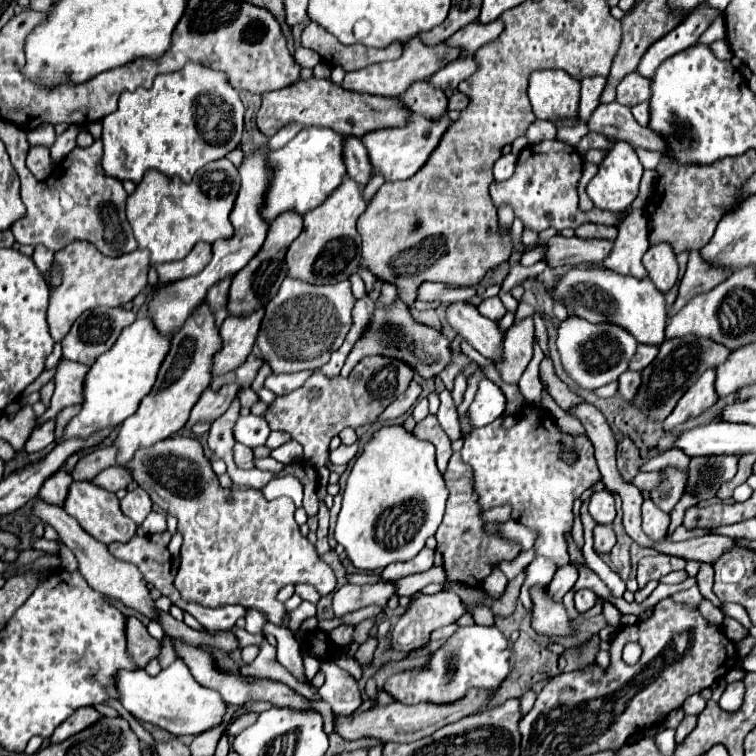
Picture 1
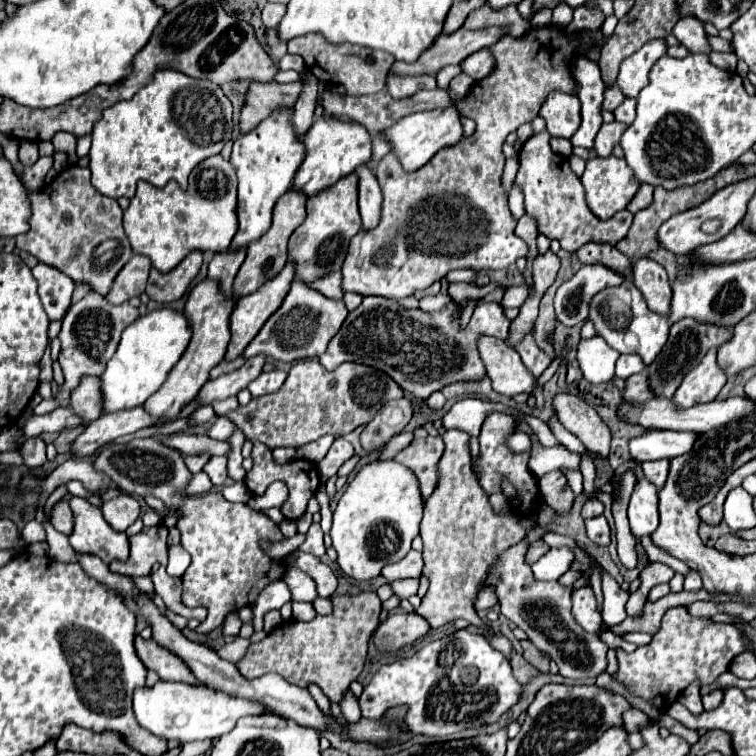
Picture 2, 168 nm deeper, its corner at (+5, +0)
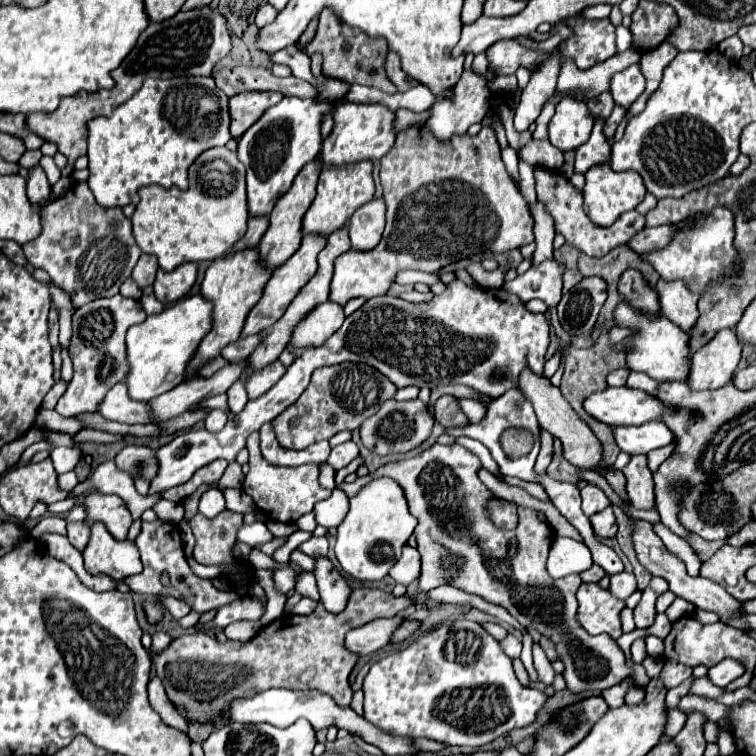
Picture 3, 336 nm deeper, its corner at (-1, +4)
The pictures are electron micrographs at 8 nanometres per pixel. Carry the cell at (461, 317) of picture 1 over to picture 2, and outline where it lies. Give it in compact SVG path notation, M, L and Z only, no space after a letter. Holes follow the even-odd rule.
M485 334L477 338L477 348L487 368L487 376L493 382L493 390L505 396L533 392L535 378L529 376L529 370L523 366L517 350L507 348L503 340Z

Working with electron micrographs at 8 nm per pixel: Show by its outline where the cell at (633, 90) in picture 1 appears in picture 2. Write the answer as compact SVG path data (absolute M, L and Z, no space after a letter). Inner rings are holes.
M611 86L611 88L605 90L605 102L603 102L603 108L613 112L623 100L625 100L625 94L621 92L621 88L619 88L619 86Z

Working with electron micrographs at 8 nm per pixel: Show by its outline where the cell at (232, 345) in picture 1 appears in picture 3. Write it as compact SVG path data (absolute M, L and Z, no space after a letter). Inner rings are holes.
M307 234L307 236L303 236L301 248L299 248L283 266L279 266L279 270L273 272L271 280L267 282L267 286L265 286L265 290L263 290L261 300L259 300L259 302L253 306L253 310L249 312L241 336L259 334L261 330L271 328L271 326L285 314L285 310L287 310L287 306L293 302L293 298L295 298L295 296L301 292L301 288L317 274L317 254L323 250L325 244L327 244L327 238L323 238L321 234Z

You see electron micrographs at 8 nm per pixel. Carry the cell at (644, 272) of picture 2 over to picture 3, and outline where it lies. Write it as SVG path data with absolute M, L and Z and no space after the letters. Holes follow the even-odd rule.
M659 280L655 288L659 292L663 316L675 322L681 330L689 332L699 318L697 312L699 294L691 292L683 280L673 280L673 282Z

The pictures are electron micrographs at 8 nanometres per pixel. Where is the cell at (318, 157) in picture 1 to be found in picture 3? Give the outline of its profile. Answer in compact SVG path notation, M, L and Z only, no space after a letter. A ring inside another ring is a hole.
M341 102L333 110L335 128L329 138L323 140L323 148L319 158L323 164L353 164L361 160L379 160L383 158L395 144L395 112L383 104L355 104Z

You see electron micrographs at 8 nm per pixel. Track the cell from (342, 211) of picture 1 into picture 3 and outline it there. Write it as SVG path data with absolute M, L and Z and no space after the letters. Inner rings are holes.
M355 162L347 166L323 166L317 184L317 196L303 218L303 234L329 236L331 230L343 228L359 206L373 200L375 184L371 174L373 174L373 162Z

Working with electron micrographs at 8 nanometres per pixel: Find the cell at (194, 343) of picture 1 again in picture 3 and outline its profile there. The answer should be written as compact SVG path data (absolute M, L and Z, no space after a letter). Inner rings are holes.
M259 248L231 252L231 254L225 254L225 256L219 256L217 260L213 260L213 264L207 268L205 280L201 284L201 294L207 300L211 300L215 306L213 308L213 330L199 344L199 350L189 364L187 378L195 376L197 368L203 366L203 362L209 362L211 358L219 356L223 346L227 346L229 342L235 342L241 336L245 318L251 312L251 308L259 302L259 298L263 296L263 288L271 276L273 276L273 270L267 270L265 266L261 266Z

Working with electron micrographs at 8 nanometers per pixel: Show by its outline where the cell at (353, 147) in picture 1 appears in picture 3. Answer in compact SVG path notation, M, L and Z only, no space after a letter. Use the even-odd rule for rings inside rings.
M371 200L369 204L363 204L349 220L351 248L357 252L373 250L381 240L383 226L385 226L383 200Z

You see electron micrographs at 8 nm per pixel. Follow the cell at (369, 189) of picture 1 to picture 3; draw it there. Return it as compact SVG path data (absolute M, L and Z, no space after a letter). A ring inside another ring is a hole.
M397 110L397 122L395 122L395 128L397 132L407 128L407 126L413 126L413 124L425 124L430 116L430 112L426 110L421 114L415 114L415 112L407 112L407 110Z

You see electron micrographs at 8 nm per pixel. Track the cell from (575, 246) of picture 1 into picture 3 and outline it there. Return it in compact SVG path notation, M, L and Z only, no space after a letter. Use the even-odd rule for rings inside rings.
M415 124L397 134L397 142L387 152L381 164L381 188L383 200L387 208L387 226L383 238L375 250L367 254L355 254L349 250L347 254L335 260L335 274L331 280L329 300L345 306L351 298L375 298L389 290L395 280L395 274L401 270L421 270L421 272L437 272L443 266L457 262L461 258L469 258L471 254L481 254L483 250L491 252L509 252L513 248L521 248L523 244L534 241L531 216L523 194L517 184L509 178L503 160L499 158L499 144L491 130L481 128L477 136L451 136L447 142L439 142L425 124Z

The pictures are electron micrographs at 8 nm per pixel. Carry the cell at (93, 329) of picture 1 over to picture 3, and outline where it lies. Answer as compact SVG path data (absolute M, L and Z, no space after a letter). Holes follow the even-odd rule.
M121 294L111 298L99 298L95 302L89 302L87 306L81 306L73 314L73 338L69 356L73 360L73 380L67 384L65 394L57 402L57 412L63 416L77 416L85 412L97 412L99 404L103 402L105 394L115 386L117 382L123 382L129 374L129 362L127 362L127 348L125 348L125 332L129 326L139 324L147 318L145 310L137 300L123 298Z

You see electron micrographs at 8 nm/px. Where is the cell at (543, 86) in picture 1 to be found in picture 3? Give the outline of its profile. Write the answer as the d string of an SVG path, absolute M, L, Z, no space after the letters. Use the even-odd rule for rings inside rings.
M563 98L557 108L555 116L549 122L549 142L559 148L561 152L577 150L581 144L587 142L593 128L593 118L587 118L587 104Z

